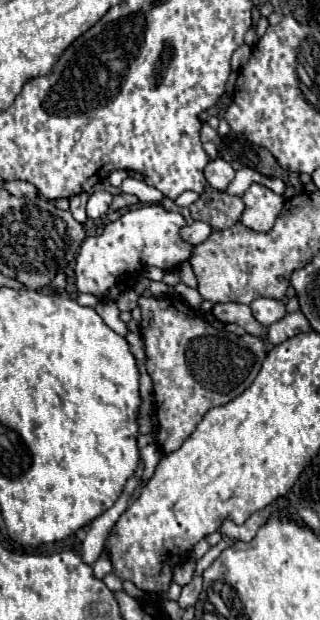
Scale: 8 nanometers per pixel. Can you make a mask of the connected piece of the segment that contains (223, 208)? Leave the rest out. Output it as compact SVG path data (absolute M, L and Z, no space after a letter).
M216 189L204 191L200 199L190 205L192 219L210 223L212 229L232 227L242 217L242 211L244 211L244 203L240 197Z

